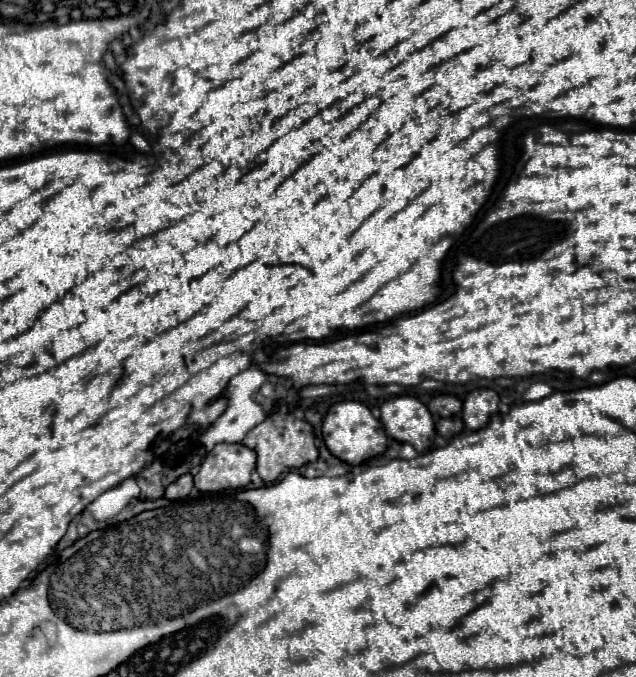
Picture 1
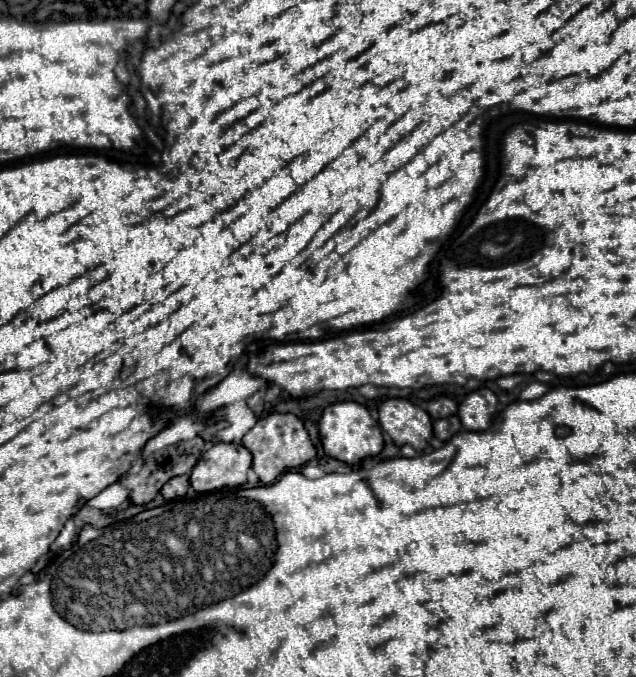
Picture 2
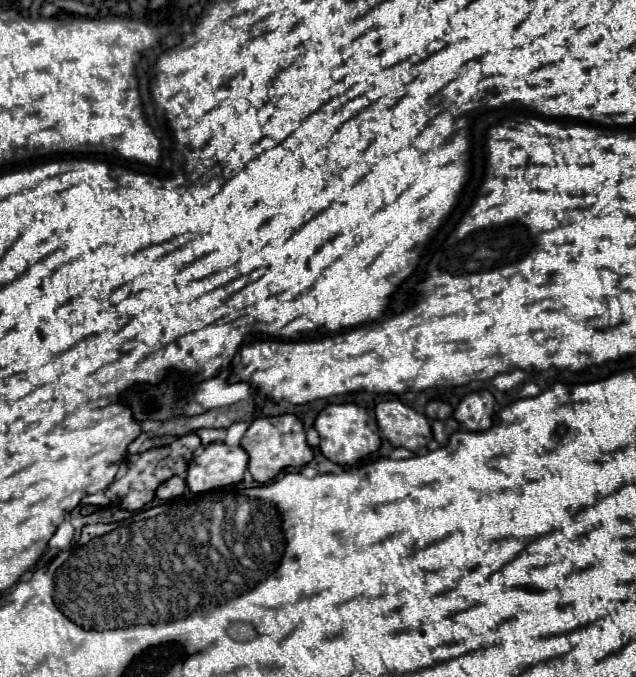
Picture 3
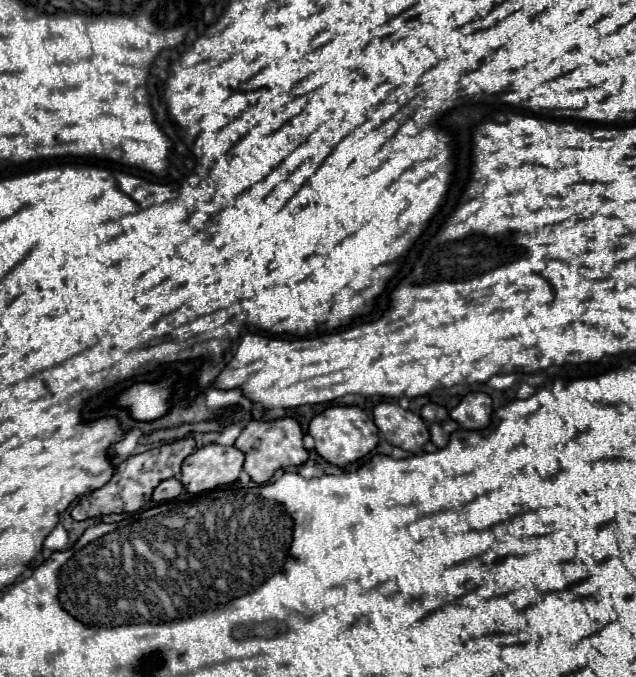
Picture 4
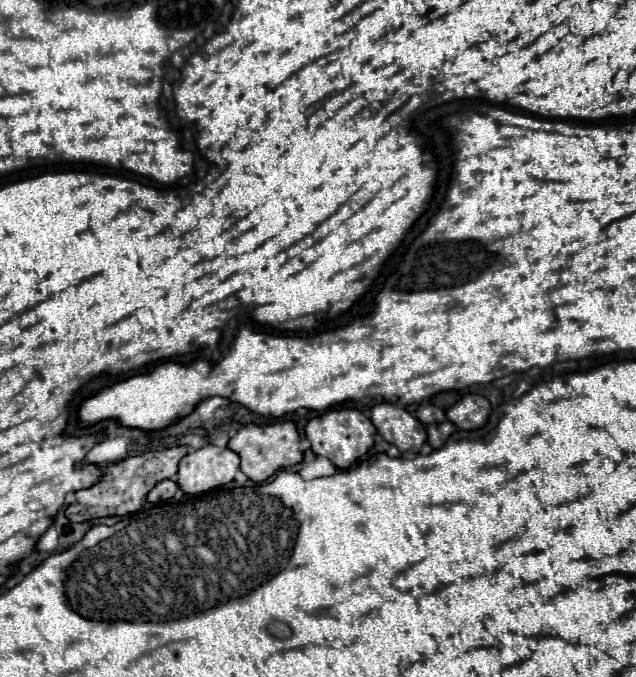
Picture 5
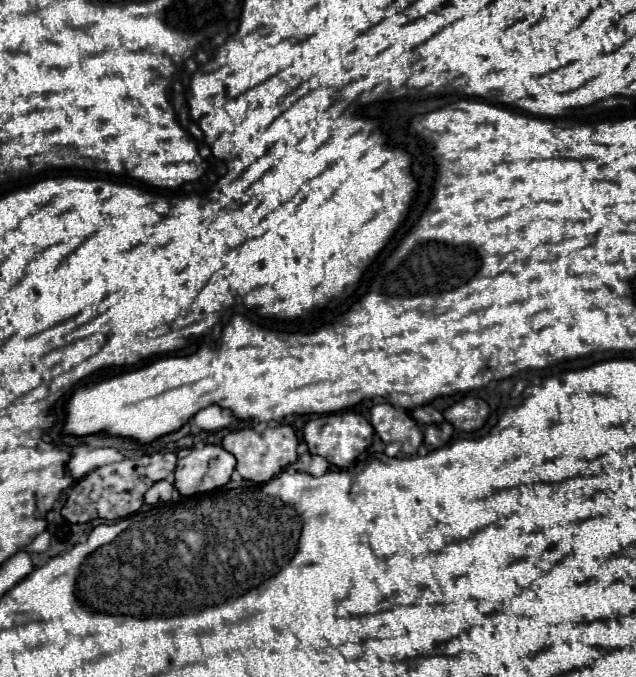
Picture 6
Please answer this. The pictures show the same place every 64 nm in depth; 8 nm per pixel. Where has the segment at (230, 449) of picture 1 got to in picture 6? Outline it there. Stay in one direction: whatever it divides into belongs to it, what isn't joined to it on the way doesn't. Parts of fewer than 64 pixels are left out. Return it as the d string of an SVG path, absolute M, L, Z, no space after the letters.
M206 444L204 448L192 448L188 456L178 460L178 466L176 466L176 472L174 472L174 476L176 476L174 486L178 488L178 492L182 496L194 496L194 494L210 492L214 488L224 486L230 480L234 468L236 468L236 458L228 450L224 450L222 446Z

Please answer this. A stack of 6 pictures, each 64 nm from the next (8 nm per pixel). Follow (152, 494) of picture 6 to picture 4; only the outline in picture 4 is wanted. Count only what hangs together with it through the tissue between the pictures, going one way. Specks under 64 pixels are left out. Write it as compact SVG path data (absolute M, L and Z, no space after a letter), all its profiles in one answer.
M170 478L170 480L164 480L164 482L158 484L158 488L154 490L152 498L154 498L154 501L156 502L171 501L180 496L180 492L182 492L182 484L180 484L180 480Z

